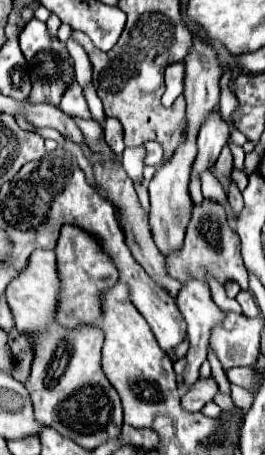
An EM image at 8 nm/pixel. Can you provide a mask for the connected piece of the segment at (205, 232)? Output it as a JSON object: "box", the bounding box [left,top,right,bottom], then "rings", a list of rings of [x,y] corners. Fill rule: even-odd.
{"box":[166,199,248,290],"rings":[[[206,199],[202,205],[194,205],[194,213],[192,213],[192,221],[186,231],[184,245],[180,251],[166,255],[166,271],[170,273],[170,277],[174,277],[180,283],[186,281],[188,273],[194,277],[200,277],[200,279],[206,279],[204,273],[210,273],[220,283],[236,281],[236,283],[240,283],[242,290],[248,289],[248,273],[246,273],[242,257],[240,257],[240,239],[228,225],[222,205],[206,201]]]}

